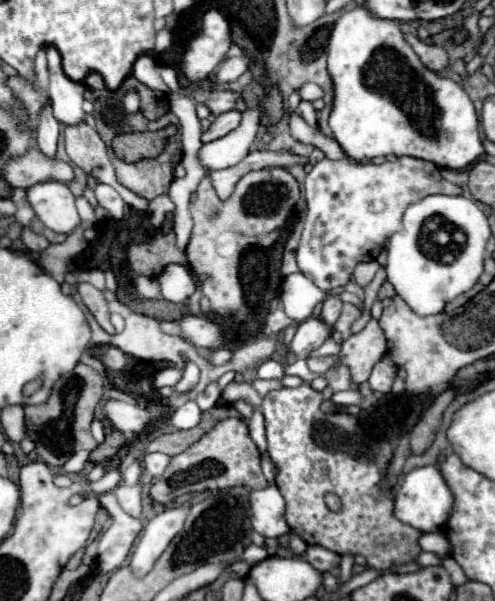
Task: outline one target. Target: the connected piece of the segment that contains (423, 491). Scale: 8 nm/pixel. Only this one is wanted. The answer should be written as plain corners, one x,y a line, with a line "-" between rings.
427,465
427,467
417,467
417,469
409,471
407,475
403,475
403,481
395,487
393,515
399,521
419,529
421,533
435,533
445,527
451,505
453,505
453,495
449,493
445,479
441,477
441,473
435,465

